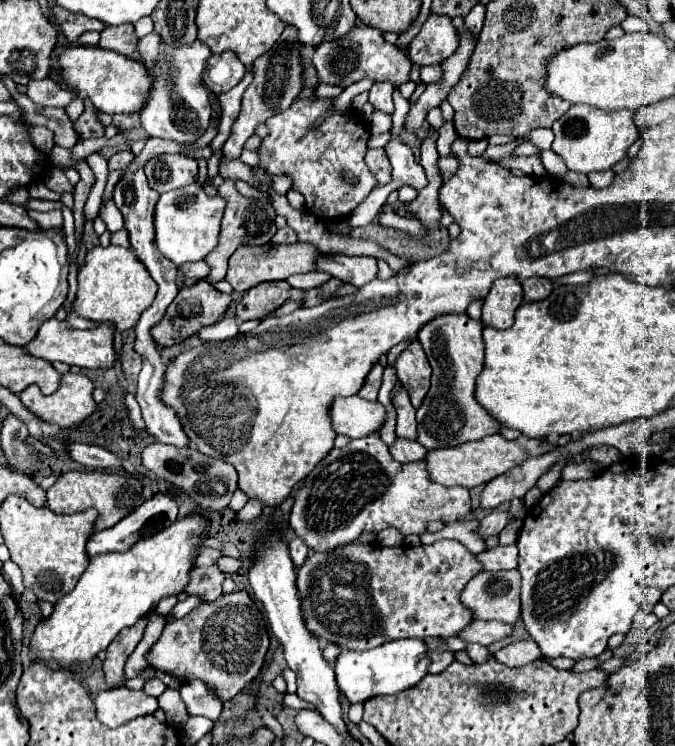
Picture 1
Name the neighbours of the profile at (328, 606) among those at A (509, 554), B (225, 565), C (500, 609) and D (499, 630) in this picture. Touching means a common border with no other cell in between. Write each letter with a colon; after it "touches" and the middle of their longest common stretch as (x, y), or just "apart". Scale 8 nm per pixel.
A: touches (479, 563)
B: apart
C: touches (462, 591)
D: touches (465, 626)

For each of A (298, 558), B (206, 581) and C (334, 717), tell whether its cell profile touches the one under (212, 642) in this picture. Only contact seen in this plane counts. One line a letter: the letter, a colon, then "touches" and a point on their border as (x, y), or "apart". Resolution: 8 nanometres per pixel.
A: apart
B: touches (213, 600)
C: touches (267, 624)

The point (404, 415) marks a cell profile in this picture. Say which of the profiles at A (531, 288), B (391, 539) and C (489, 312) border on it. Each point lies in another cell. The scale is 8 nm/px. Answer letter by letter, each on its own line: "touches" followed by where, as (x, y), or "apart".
A: apart
B: apart
C: apart

